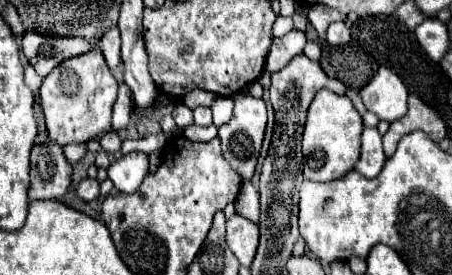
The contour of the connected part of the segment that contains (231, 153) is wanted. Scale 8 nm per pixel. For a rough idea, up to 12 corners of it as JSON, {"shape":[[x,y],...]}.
{"shape":[[234,97],[234,115],[218,129],[228,163],[254,175],[268,121],[266,103]]}

